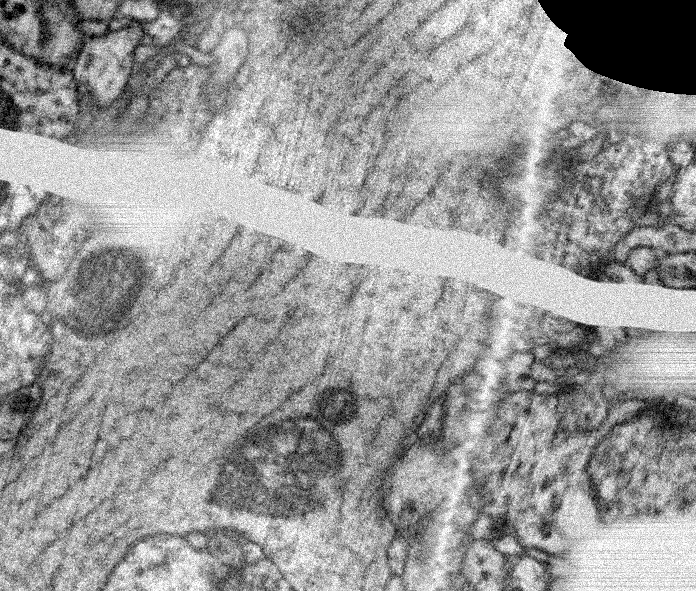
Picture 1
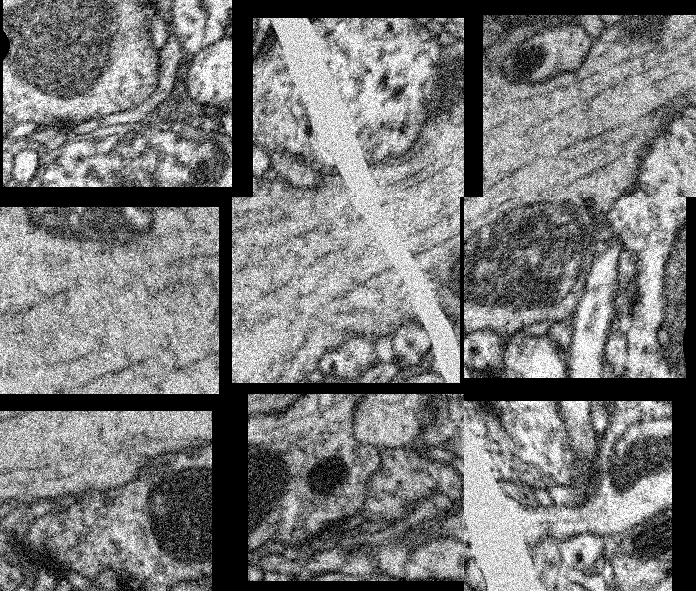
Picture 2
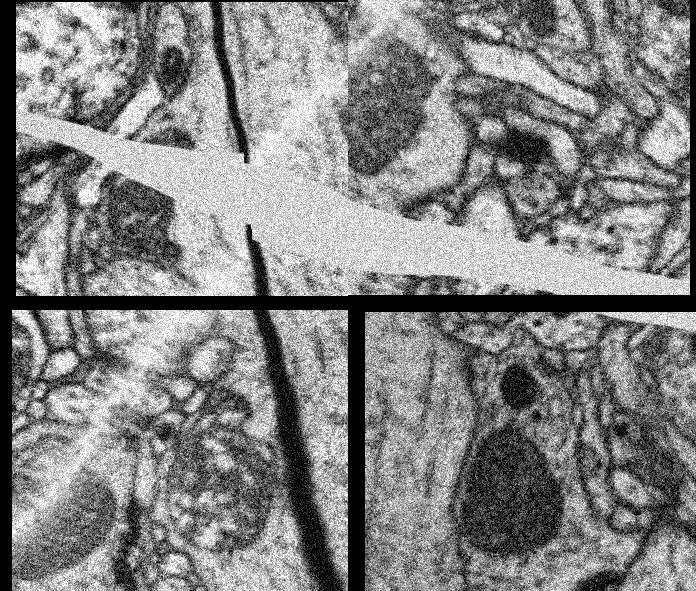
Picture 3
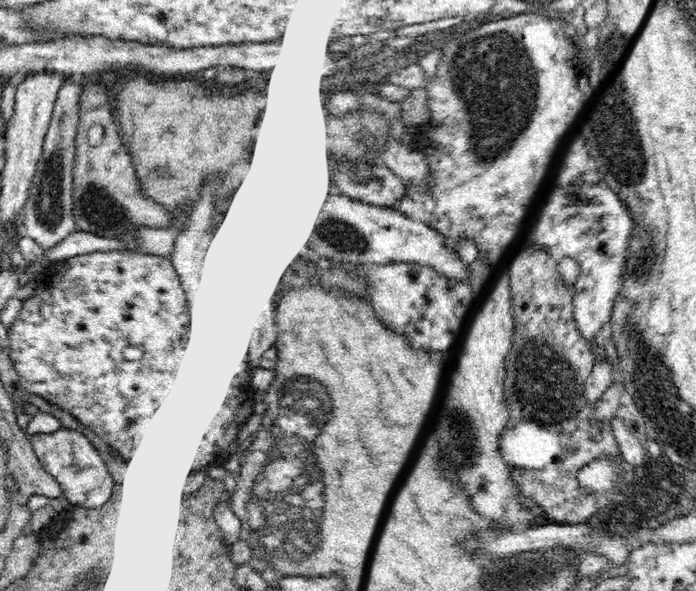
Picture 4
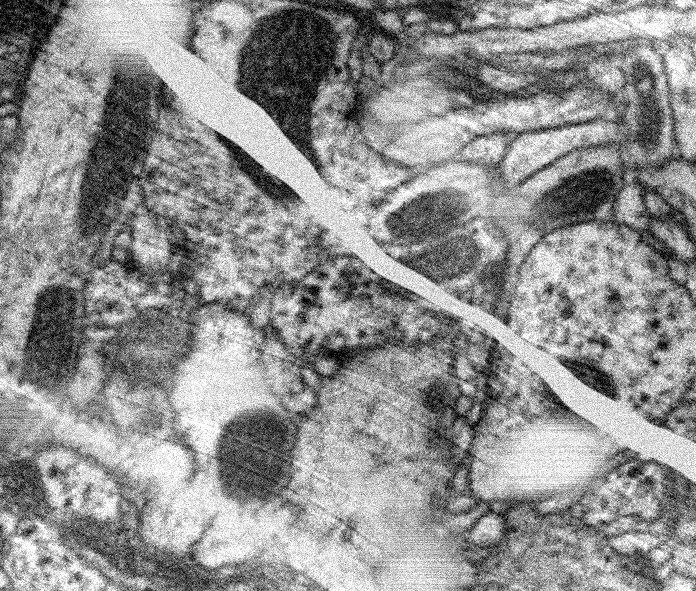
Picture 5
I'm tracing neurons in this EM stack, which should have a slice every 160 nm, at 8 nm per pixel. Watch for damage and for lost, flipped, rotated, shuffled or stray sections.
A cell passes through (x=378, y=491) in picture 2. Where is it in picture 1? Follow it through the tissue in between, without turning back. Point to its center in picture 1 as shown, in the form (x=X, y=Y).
(x=536, y=485)

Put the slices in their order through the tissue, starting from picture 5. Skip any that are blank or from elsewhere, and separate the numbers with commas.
5, 4, 2, 3, 1

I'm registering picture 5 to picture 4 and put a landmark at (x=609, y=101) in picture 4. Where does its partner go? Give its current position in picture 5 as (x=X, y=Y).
(x=108, y=140)

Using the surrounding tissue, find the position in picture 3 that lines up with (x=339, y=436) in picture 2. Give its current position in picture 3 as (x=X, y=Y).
(x=490, y=356)

